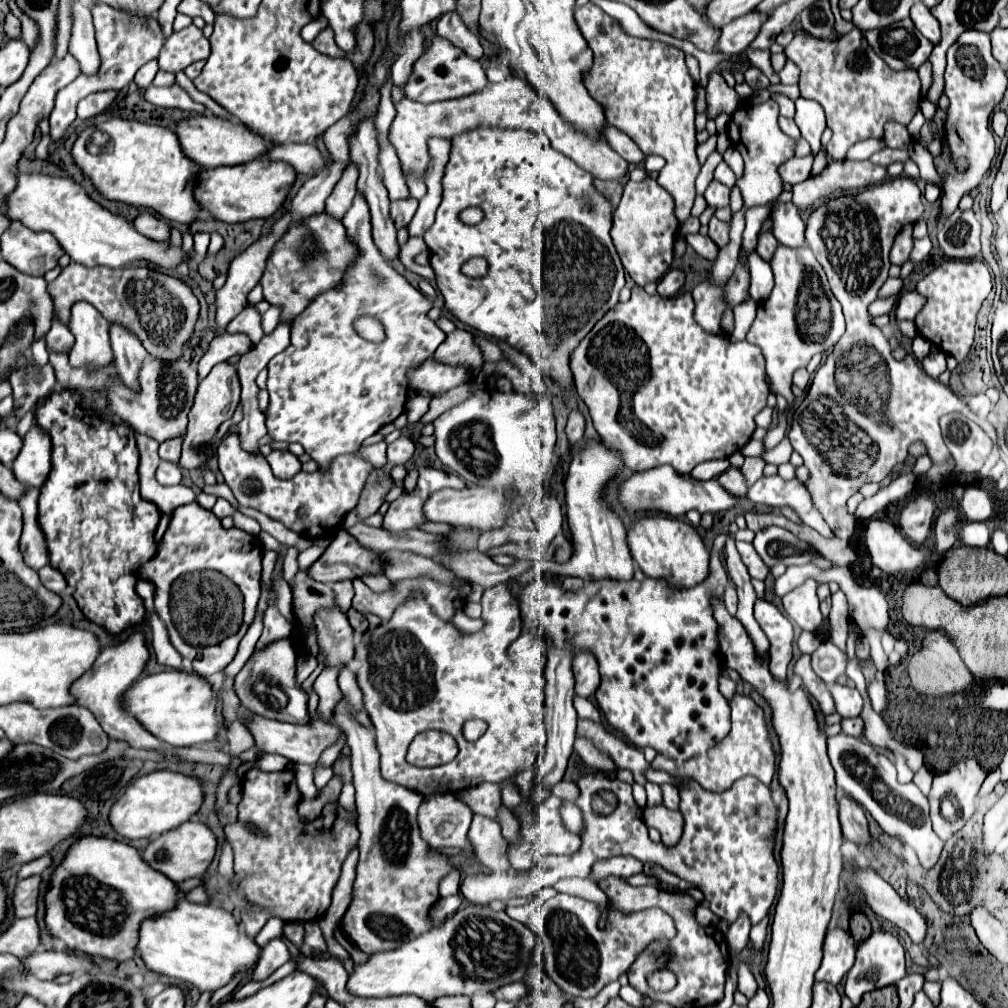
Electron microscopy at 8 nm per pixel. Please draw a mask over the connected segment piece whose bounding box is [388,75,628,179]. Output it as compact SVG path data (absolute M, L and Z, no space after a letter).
M510 75L502 83L488 83L482 91L438 103L418 103L410 99L400 99L394 103L396 117L388 131L388 141L396 149L404 177L422 175L426 177L432 167L432 155L428 151L428 139L440 137L452 141L452 137L468 133L478 127L500 127L500 129L528 129L544 131L552 147L572 161L576 161L584 171L592 173L596 179L622 179L628 171L628 163L600 139L590 139L588 133L578 131L576 125L566 121L556 107L538 93L526 79Z

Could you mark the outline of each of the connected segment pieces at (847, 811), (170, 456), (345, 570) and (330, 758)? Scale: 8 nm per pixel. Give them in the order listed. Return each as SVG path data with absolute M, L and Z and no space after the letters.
M846 793L840 795L838 799L840 805L840 825L842 825L842 833L856 845L866 845L870 841L870 833L868 833L868 821L864 815L864 809L860 807L860 803L852 801L852 797L848 797Z
M182 435L182 437L174 437L174 439L164 441L164 443L160 445L160 459L168 459L168 461L178 463L182 443L184 443L184 435Z
M340 529L328 549L316 563L312 563L310 569L306 569L306 573L320 583L334 583L342 579L354 579L364 573L380 575L380 565L374 551L368 551L344 529Z
M341 732L340 739L334 745L331 745L322 753L320 759L317 761L316 766L328 767L331 766L338 758L342 748L346 744L346 736Z

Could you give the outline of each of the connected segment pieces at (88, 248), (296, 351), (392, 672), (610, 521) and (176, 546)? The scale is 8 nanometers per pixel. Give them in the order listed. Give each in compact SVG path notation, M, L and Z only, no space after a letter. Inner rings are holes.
M18 175L18 187L8 197L8 215L18 219L28 229L50 231L62 249L72 257L72 261L86 267L128 267L134 261L146 261L154 267L176 269L180 263L188 261L188 255L182 247L174 247L168 241L154 241L140 235L122 215L114 215L96 203L88 191L72 181L62 177L48 175Z
M356 193L356 199L348 209L348 215L342 219L342 225L346 227L348 241L358 249L354 265L346 267L340 285L320 293L294 319L290 345L268 363L268 433L276 441L304 445L306 453L324 471L338 455L358 451L366 437L378 433L380 427L392 423L404 413L404 403L408 399L408 371L430 359L436 347L446 339L446 335L426 315L432 309L432 301L412 287L374 245L370 211L360 193ZM366 315L376 317L382 323L386 335L384 341L366 341L356 333L354 321Z
M498 583L488 591L496 591L496 613L492 617L484 615L484 619L488 619L488 627L480 631L480 637L466 637L452 623L440 619L420 591L414 591L402 605L398 605L390 621L382 623L376 629L368 629L356 637L354 657L360 661L356 681L364 695L364 709L368 711L376 731L376 741L380 747L380 769L384 779L404 787L412 787L420 793L436 789L460 791L476 787L484 781L502 783L508 777L514 777L526 769L534 769L538 761L538 749L545 749L547 742L543 673L549 644L545 637L532 636L530 645L518 655L518 659L506 655L508 645L522 631L520 607L508 591L506 583ZM468 719L482 719L488 723L486 733L478 741L466 741L462 735L462 725ZM428 729L450 733L458 741L460 753L452 763L432 769L420 769L406 761L408 745L412 743L412 739Z
M588 443L584 445L580 453L574 455L570 469L568 469L568 479L566 479L566 515L568 515L568 525L572 531L574 555L564 565L548 563L546 567L550 571L560 573L560 575L580 577L584 581L602 581L602 579L630 581L634 579L634 559L626 543L626 529L622 527L620 517L612 513L600 501L604 483L620 467L622 467L620 457L614 451L608 451L602 443Z
M188 503L172 513L170 527L166 529L162 541L156 545L156 555L136 569L138 579L150 581L156 589L154 605L170 633L172 645L182 657L192 659L194 671L202 677L220 673L234 659L238 643L248 631L256 614L256 603L260 599L260 561L262 543L258 537L248 535L236 527L224 529L212 511L200 507L198 503Z

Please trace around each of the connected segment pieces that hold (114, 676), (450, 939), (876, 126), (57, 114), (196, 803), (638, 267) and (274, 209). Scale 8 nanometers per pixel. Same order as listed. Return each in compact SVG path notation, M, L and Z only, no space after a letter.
M134 631L124 641L106 645L100 653L100 659L96 659L96 667L92 667L92 671L88 671L88 675L84 675L76 687L72 687L72 691L76 691L76 703L88 707L96 715L110 739L126 741L136 749L160 749L160 741L148 729L144 729L144 725L132 713L128 713L124 705L124 693L144 675L148 659L150 651L146 647L146 637L144 633Z
M466 905L448 917L440 927L432 927L416 939L404 943L396 951L382 951L370 955L368 963L356 965L348 979L348 991L358 997L394 997L416 995L424 1001L432 1001L446 995L474 995L492 993L498 987L514 981L524 981L534 967L532 953L538 945L536 935L522 923L508 917L504 911L492 911L488 905Z
M794 27L794 39L786 47L786 55L800 67L800 93L806 99L818 101L826 111L832 139L826 145L828 157L840 161L848 149L868 137L882 139L884 123L898 121L908 125L918 109L920 77L916 69L892 71L874 51L868 47L862 31L852 29L836 43L822 41L806 35L802 27Z
M98 3L92 7L92 17L94 17L94 29L96 29L96 43L98 43L98 51L100 51L100 59L102 65L96 75L87 76L81 73L70 85L60 90L56 97L56 105L50 113L50 139L52 143L60 141L62 135L66 133L66 129L74 123L76 119L76 105L80 99L84 99L86 95L96 91L104 91L104 89L116 89L120 91L122 87L130 85L136 71L152 61L158 59L160 49L166 41L160 23L156 19L150 17L136 17L136 15L128 15L124 11L112 9L104 3Z
M154 771L134 779L126 793L114 803L110 811L112 827L126 839L154 839L182 823L190 821L204 801L204 783L198 777L174 773L174 771Z
M646 177L644 181L638 183L628 181L624 187L622 201L614 211L612 239L624 269L636 281L636 285L644 287L652 281L658 281L670 269L674 259L676 231L678 219L674 215L672 195L664 187L660 187L658 181L652 177Z
M254 159L252 163L242 163L242 165L234 165L234 167L214 167L214 169L202 171L200 185L196 187L196 201L204 209L208 209L216 219L226 221L226 223L242 223L242 221L250 221L250 219L268 219L284 207L294 183L296 183L296 171L288 163L270 161L270 159Z

